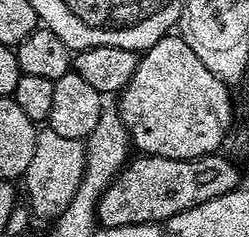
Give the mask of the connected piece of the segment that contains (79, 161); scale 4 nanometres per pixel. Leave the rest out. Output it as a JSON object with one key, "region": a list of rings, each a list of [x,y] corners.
{"region":[[[49,127],[36,132],[33,156],[23,176],[30,203],[28,206],[36,218],[39,216],[48,218],[47,220],[54,219],[70,203],[80,185],[85,167],[85,154],[86,148],[82,142],[58,135]]]}

